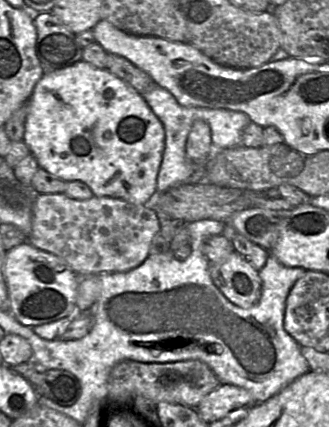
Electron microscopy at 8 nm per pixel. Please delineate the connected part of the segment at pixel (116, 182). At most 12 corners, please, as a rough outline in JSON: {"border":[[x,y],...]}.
{"border":[[80,60],[45,73],[23,142],[97,197],[150,205],[165,148],[145,99]]}

